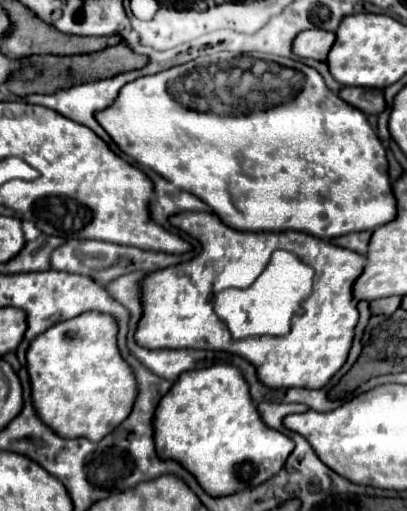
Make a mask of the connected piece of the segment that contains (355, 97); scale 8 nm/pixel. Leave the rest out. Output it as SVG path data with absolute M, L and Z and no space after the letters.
M342 87L340 97L352 107L360 109L366 115L378 115L384 109L384 95L378 89L354 89Z

